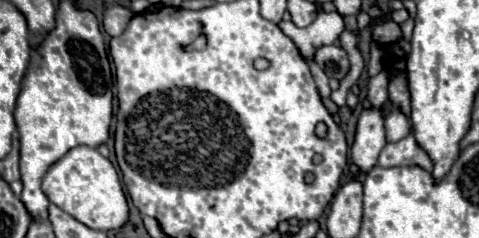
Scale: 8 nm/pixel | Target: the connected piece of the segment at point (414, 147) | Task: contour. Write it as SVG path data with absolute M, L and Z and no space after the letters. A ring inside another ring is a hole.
M408 134L396 144L386 144L384 150L380 152L378 166L382 168L392 168L392 166L420 166L424 170L432 170L434 164L430 156L416 144L414 134Z

